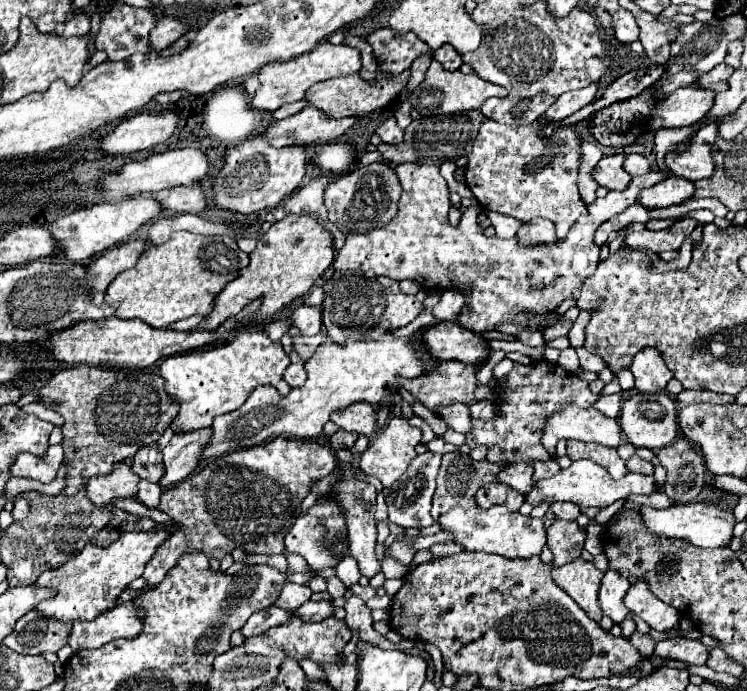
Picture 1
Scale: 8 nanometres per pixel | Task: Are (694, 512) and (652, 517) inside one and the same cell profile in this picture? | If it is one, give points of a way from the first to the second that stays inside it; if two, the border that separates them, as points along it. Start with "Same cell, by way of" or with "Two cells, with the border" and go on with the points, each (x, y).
Same cell, by way of (674, 522)

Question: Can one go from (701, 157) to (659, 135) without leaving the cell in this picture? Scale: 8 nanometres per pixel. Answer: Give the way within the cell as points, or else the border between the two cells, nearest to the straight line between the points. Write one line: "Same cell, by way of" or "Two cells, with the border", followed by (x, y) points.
Two cells, with the border (672, 174), (671, 169), (669, 169), (669, 166), (665, 163), (665, 153), (667, 153), (667, 151), (670, 151), (674, 146), (679, 146)

